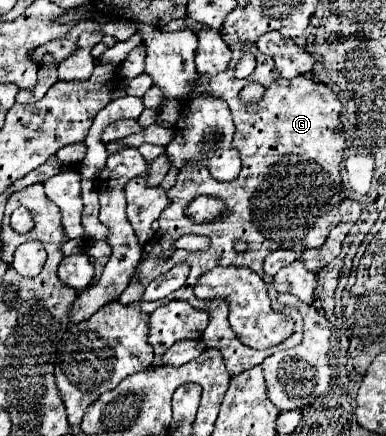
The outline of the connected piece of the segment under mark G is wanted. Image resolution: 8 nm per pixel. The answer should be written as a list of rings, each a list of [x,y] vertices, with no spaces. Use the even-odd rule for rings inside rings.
[[[248,42],[246,48],[244,44],[232,44],[232,54],[234,62],[230,68],[222,74],[216,76],[200,76],[196,84],[194,94],[210,92],[212,96],[220,96],[228,102],[234,118],[234,126],[240,132],[240,148],[236,148],[242,156],[242,170],[236,176],[236,180],[230,182],[218,182],[210,176],[206,168],[198,166],[184,166],[178,174],[178,182],[174,188],[168,190],[168,198],[172,204],[160,214],[160,230],[152,238],[144,250],[142,250],[142,260],[136,268],[134,278],[130,280],[128,288],[124,294],[118,298],[122,304],[130,304],[140,300],[140,306],[144,312],[154,312],[156,306],[152,302],[144,302],[142,294],[146,286],[166,274],[172,266],[176,264],[188,264],[190,274],[186,284],[172,292],[164,302],[168,300],[186,300],[188,304],[196,306],[196,296],[192,294],[192,288],[202,274],[216,266],[230,266],[230,264],[240,264],[250,270],[254,270],[266,284],[268,284],[268,296],[272,300],[274,310],[286,310],[286,314],[292,314],[290,308],[278,304],[276,296],[278,292],[272,288],[272,278],[264,274],[262,262],[272,250],[294,250],[302,252],[308,248],[320,248],[330,230],[340,224],[340,210],[338,204],[342,202],[340,190],[342,190],[342,178],[340,178],[340,162],[342,154],[346,150],[346,136],[344,136],[344,126],[340,122],[342,114],[342,104],[338,100],[338,94],[332,92],[326,84],[316,84],[306,76],[298,76],[296,80],[286,80],[274,70],[274,60],[266,54],[262,54],[256,44]],[[250,52],[256,58],[256,70],[254,78],[238,80],[234,76],[236,62],[242,58],[242,54]],[[248,82],[260,82],[266,92],[264,96],[254,102],[244,106],[240,100],[240,90]],[[200,194],[212,194],[220,200],[226,202],[228,214],[212,224],[194,224],[192,220],[186,218],[184,208],[190,204]],[[184,234],[204,234],[210,238],[210,248],[206,252],[188,252],[188,250],[174,250],[172,258],[158,264],[160,252],[168,250],[166,246],[172,246],[178,238]],[[236,240],[246,240],[248,250],[246,252],[236,252],[234,242]],[[156,244],[164,248],[156,248]]]

